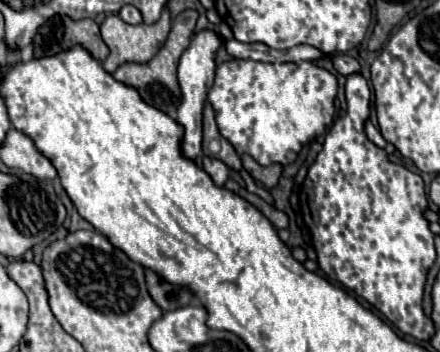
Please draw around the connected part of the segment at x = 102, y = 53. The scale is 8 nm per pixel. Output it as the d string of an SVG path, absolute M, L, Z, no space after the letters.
M53 17L37 31L33 39L33 55L41 59L45 55L69 51L75 45L85 47L97 61L105 61L105 57L109 55L109 49L101 39L99 25L95 21L73 21L69 17Z

